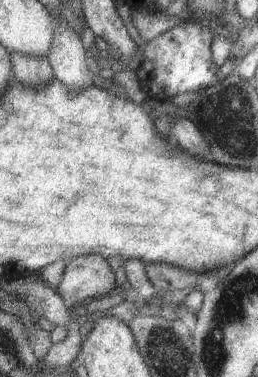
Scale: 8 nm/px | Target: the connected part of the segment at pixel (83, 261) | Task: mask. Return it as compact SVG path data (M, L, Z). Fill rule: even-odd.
M99 255L72 257L65 265L61 282L56 291L68 308L81 305L85 298L100 298L116 291L115 277L107 260Z

